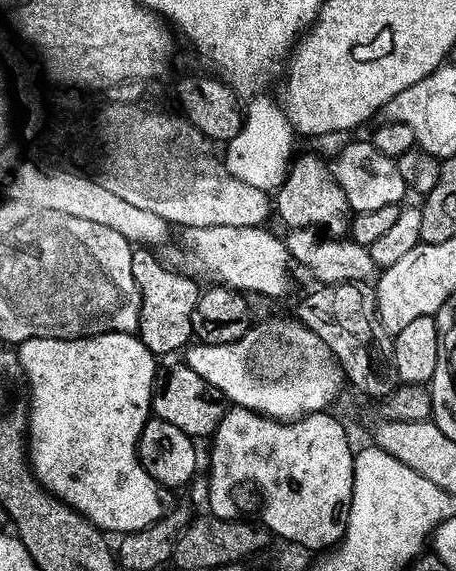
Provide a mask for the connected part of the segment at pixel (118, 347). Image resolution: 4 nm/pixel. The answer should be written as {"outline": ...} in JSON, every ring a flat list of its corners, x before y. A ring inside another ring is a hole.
{"outline":[[109,331,103,335,91,335,88,339,29,339,23,343,17,344,18,360,22,362,22,372,26,374,26,385,28,388,28,406,30,409,30,421,28,424,28,462,30,468,34,470,34,475,41,481,43,487,50,492,51,495,56,496,57,499,64,500,69,507,76,509,88,521,92,521,104,533,111,533,110,531,118,531,117,533,129,533,131,531,143,531,148,525,152,525,156,520,161,519,164,514,164,506,162,507,162,499,158,496,160,492,160,484,147,473,144,465,138,460,138,438,144,429,147,421,152,418,152,404,154,401,154,393,156,390,156,379,154,383,154,374,157,373,158,367,156,364,156,356,154,356,148,348,142,343,141,338,134,333,116,333]]}

